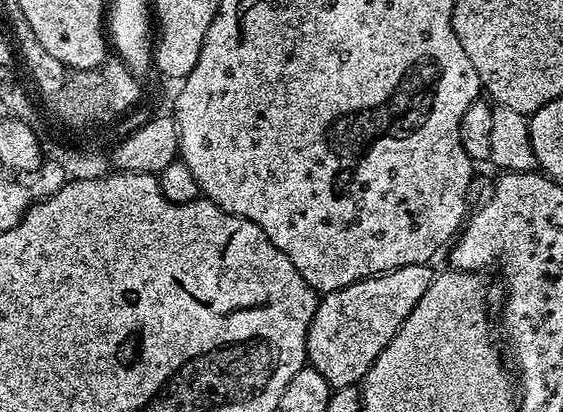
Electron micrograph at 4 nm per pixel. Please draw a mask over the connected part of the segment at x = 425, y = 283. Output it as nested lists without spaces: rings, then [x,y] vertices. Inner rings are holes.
[[[419,262],[402,268],[394,268],[384,274],[375,274],[373,278],[363,278],[346,288],[323,295],[317,301],[314,320],[308,329],[307,365],[313,366],[333,388],[363,383],[366,372],[370,372],[374,360],[378,360],[386,344],[394,340],[398,328],[406,320],[406,316],[410,316],[414,304],[418,304],[426,288],[430,288],[434,277],[434,270],[430,267],[431,265]]]

